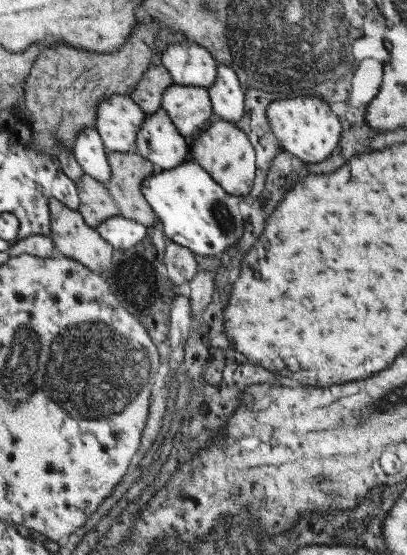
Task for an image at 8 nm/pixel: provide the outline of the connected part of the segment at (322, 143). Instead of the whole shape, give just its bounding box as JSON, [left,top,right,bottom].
[267,98,341,162]

